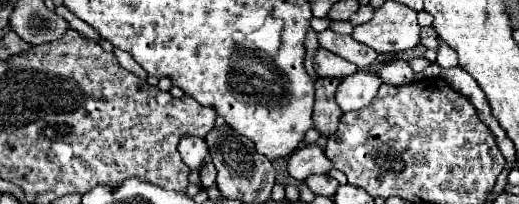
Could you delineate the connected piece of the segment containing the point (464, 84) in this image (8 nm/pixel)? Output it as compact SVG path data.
M453 66L453 68L441 68L439 72L441 78L445 78L445 82L449 86L453 86L457 92L465 94L467 98L473 98L473 104L477 106L479 114L485 118L485 124L487 126L493 126L493 122L497 122L493 116L491 116L491 108L485 100L485 94L483 90L479 88L479 84L475 82L475 78L471 74L467 74L461 66Z

